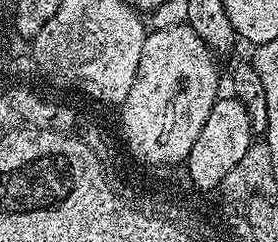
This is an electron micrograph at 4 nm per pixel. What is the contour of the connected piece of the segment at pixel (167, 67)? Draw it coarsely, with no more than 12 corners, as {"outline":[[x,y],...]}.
{"outline":[[187,23],[145,36],[118,133],[188,154],[221,92]]}

